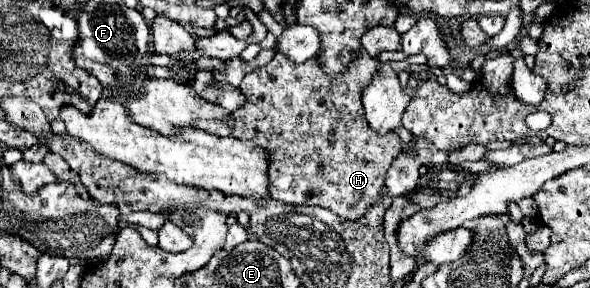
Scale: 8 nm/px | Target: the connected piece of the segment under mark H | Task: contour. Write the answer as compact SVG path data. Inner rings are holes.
M364 48L360 50L358 62L354 62L354 66L342 74L322 74L322 70L318 70L318 56L294 66L290 58L276 52L276 56L264 68L246 74L242 80L240 90L246 94L248 102L234 112L234 128L228 128L222 122L194 122L194 126L216 136L242 138L268 150L272 156L268 170L272 198L296 206L322 206L346 220L358 220L370 208L370 204L374 206L374 202L378 202L378 198L386 192L384 182L388 168L402 152L402 140L398 134L374 134L370 126L366 126L360 96L362 88L374 76L376 66L378 60L372 58Z

